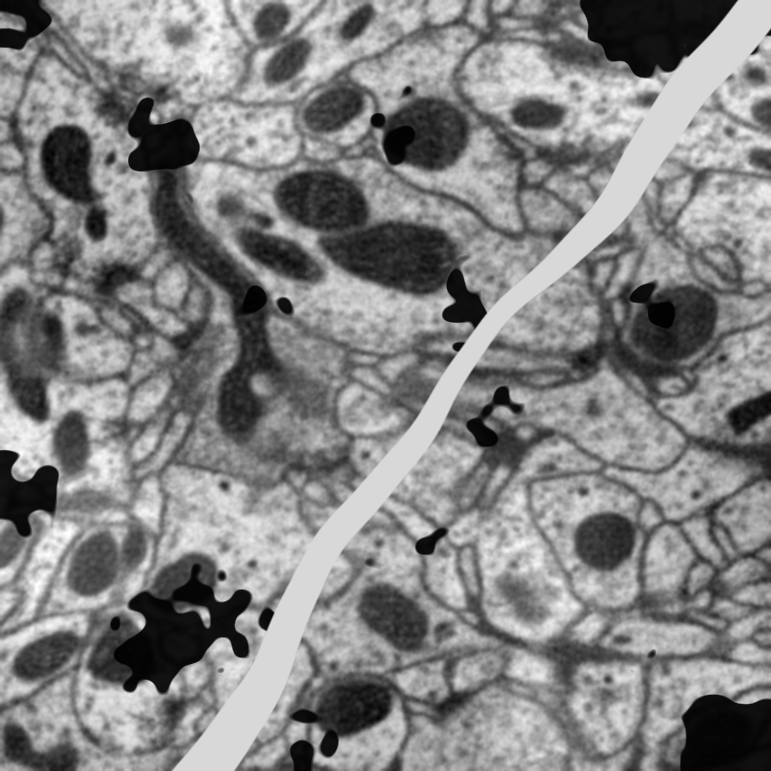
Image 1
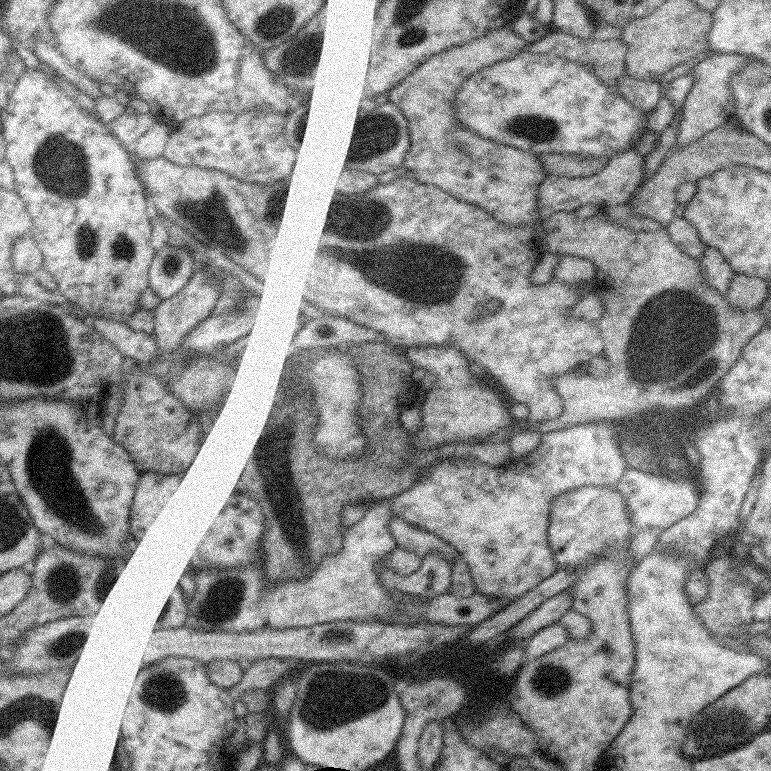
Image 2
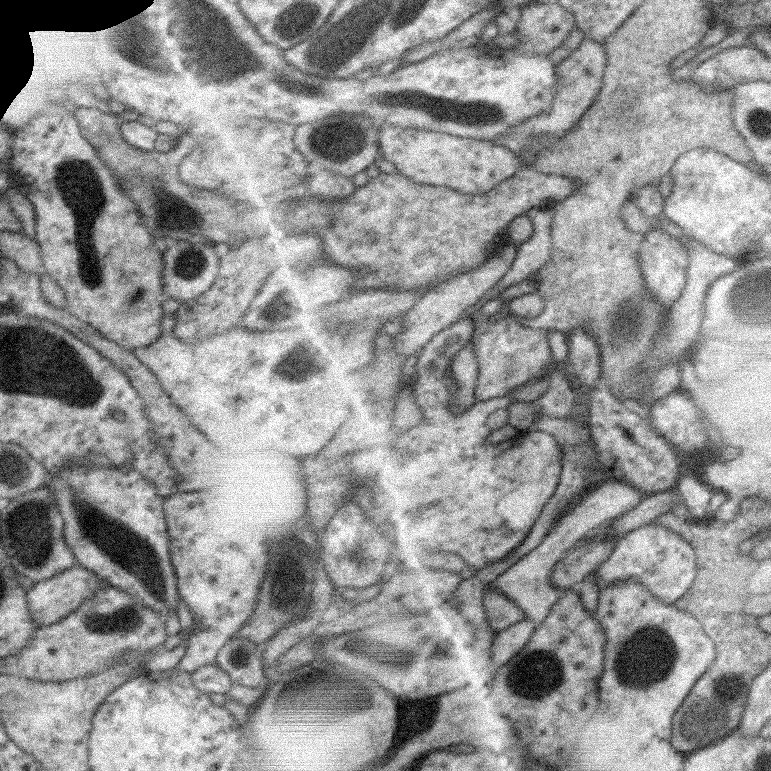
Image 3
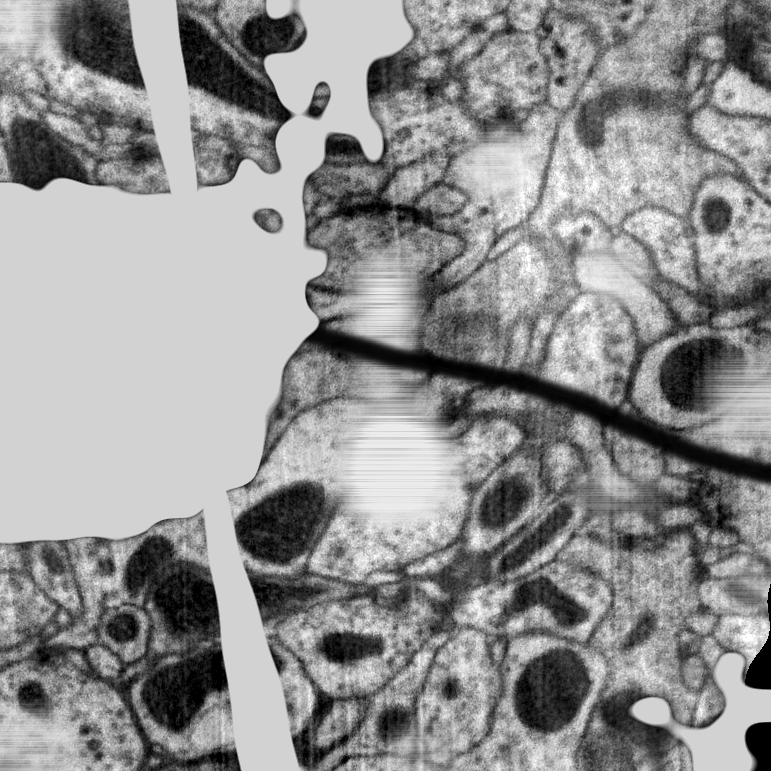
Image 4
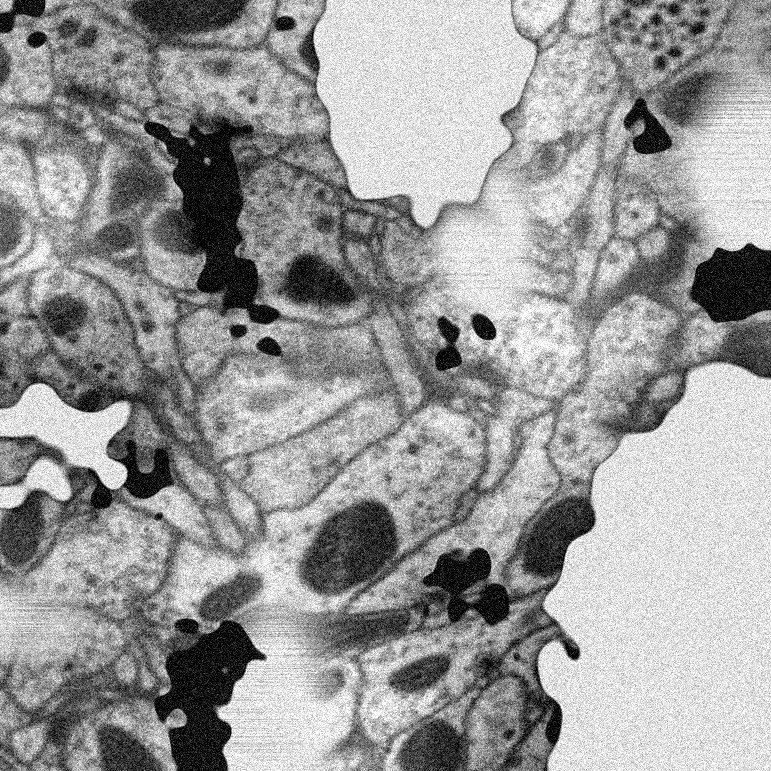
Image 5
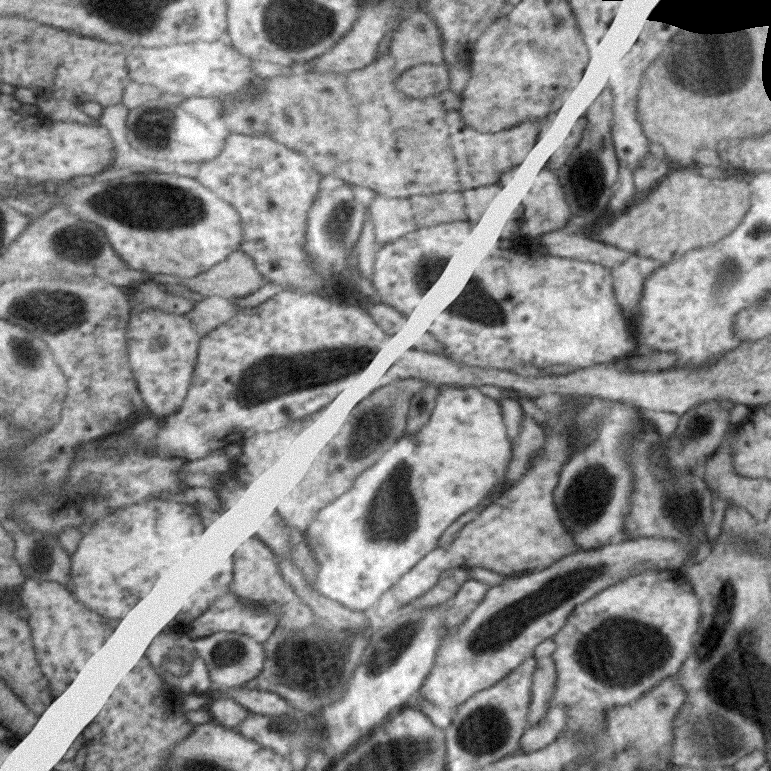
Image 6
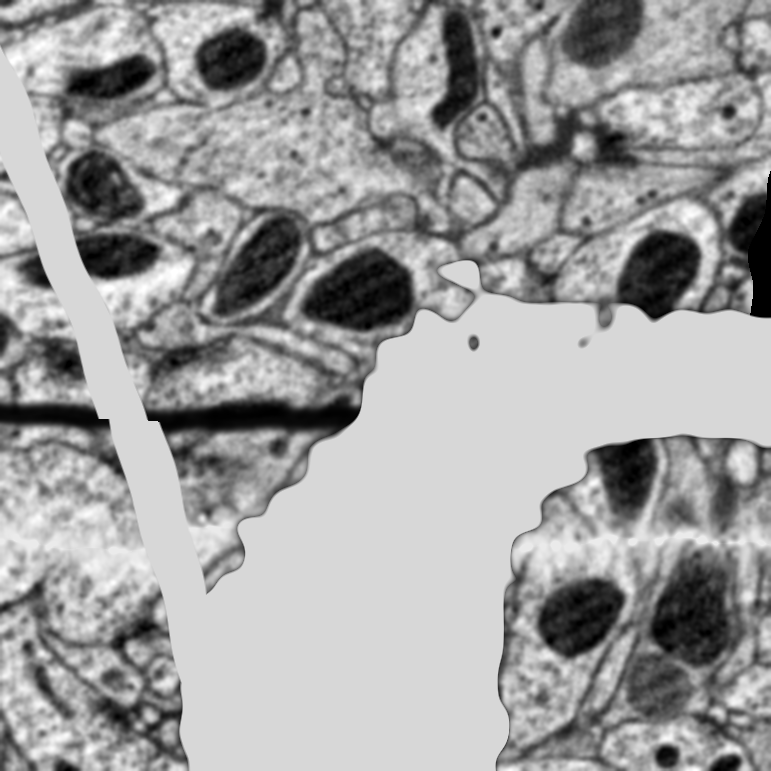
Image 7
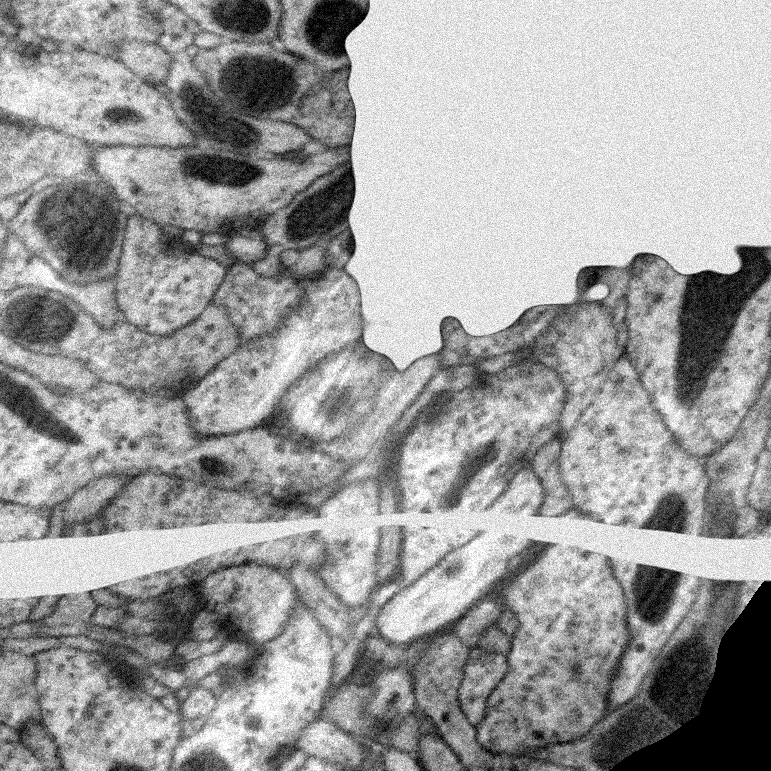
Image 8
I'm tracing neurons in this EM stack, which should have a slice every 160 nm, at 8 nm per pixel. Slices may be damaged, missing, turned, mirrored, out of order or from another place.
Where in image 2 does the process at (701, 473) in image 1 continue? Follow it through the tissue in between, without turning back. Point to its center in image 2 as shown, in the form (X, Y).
(654, 501)

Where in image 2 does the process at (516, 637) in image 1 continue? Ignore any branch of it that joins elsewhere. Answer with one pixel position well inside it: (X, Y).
(496, 517)

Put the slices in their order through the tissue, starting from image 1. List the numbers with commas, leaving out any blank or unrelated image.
1, 2, 3, 4, 5, 6, 7, 8

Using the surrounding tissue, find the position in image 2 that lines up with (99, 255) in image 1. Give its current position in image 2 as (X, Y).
(100, 260)

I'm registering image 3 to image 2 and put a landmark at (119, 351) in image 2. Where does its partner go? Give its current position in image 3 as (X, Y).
(136, 362)

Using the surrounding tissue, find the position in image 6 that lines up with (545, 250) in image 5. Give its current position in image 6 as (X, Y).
(549, 213)

